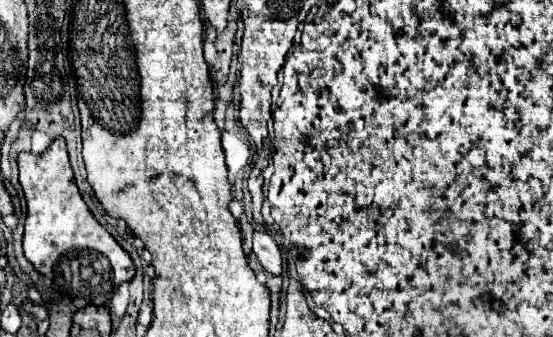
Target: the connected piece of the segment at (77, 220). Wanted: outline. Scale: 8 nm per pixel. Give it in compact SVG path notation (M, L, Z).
M56 137L42 155L20 153L18 167L28 203L24 229L26 259L52 281L52 287L62 297L70 297L78 309L86 305L108 305L118 285L134 277L134 261L94 219L78 193L64 139Z

